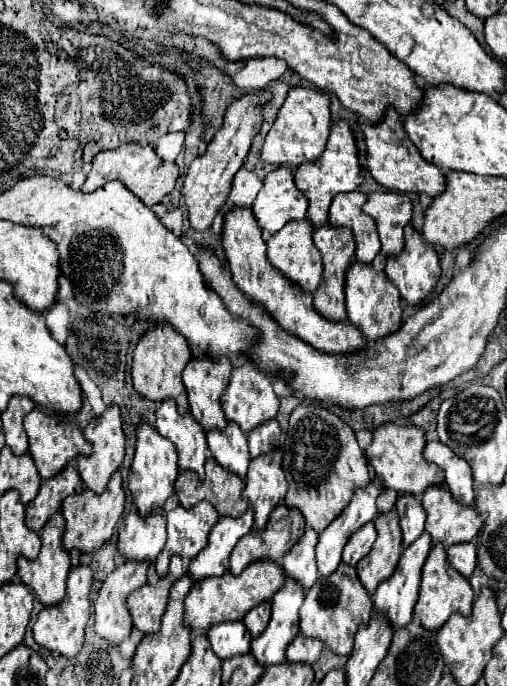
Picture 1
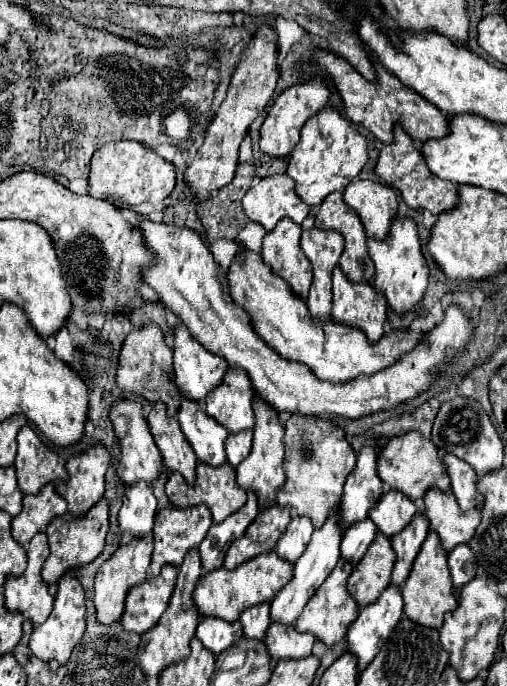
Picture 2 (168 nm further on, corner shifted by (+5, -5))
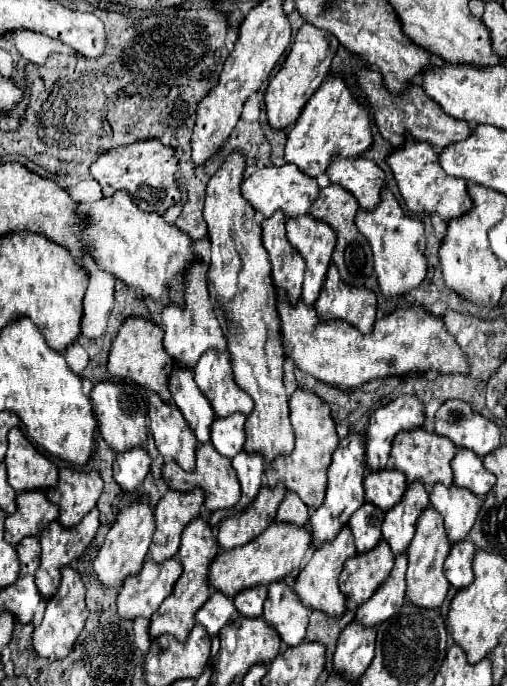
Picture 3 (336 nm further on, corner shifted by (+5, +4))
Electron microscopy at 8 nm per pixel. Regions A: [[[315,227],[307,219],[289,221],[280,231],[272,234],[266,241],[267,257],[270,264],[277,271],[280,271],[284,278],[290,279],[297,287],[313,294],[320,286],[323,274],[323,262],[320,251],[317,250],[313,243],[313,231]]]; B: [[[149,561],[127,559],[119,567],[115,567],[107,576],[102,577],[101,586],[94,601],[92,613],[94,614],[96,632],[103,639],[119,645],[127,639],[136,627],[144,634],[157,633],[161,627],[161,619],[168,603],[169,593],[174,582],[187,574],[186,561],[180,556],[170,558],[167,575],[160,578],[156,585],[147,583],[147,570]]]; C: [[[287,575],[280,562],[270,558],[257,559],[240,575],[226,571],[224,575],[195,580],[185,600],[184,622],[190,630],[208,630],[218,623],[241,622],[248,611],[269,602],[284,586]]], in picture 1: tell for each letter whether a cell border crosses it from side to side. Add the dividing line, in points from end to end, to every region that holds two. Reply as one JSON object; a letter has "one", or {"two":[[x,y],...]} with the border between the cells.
{"A":"one","B":{"two":[[146,582],[136,588],[126,598],[126,606],[133,626]]},"C":"one"}

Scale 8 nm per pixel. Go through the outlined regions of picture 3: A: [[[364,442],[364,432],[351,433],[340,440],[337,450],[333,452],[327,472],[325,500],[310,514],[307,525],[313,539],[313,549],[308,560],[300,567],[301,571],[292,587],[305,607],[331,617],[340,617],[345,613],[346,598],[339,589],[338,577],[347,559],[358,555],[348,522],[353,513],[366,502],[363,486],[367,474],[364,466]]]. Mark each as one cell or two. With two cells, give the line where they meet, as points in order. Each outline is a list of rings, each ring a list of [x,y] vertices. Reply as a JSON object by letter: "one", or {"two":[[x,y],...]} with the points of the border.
{"A":{"two":[[347,524],[331,540],[321,542],[313,549]]}}

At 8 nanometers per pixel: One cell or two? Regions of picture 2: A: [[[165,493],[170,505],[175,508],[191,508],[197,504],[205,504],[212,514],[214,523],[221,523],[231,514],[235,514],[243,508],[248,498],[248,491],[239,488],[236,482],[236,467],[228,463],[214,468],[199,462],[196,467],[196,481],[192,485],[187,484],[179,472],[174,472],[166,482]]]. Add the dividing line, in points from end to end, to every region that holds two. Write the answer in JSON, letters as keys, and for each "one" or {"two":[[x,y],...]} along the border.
{"A":"one"}

